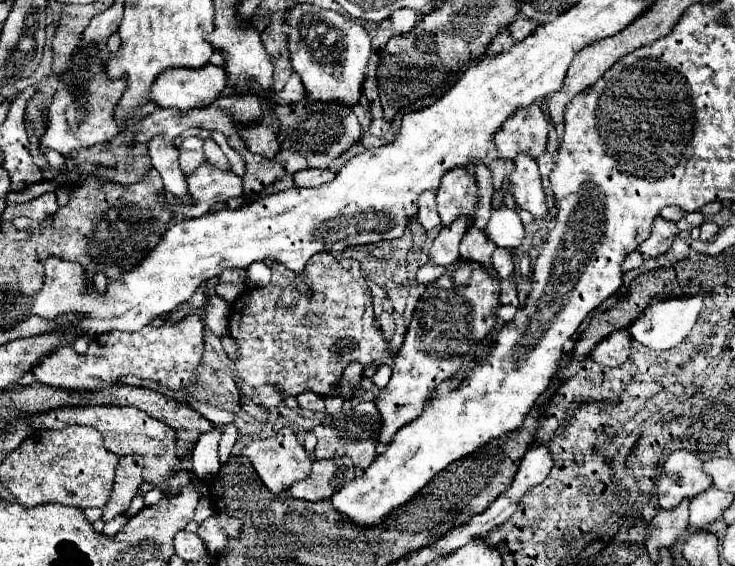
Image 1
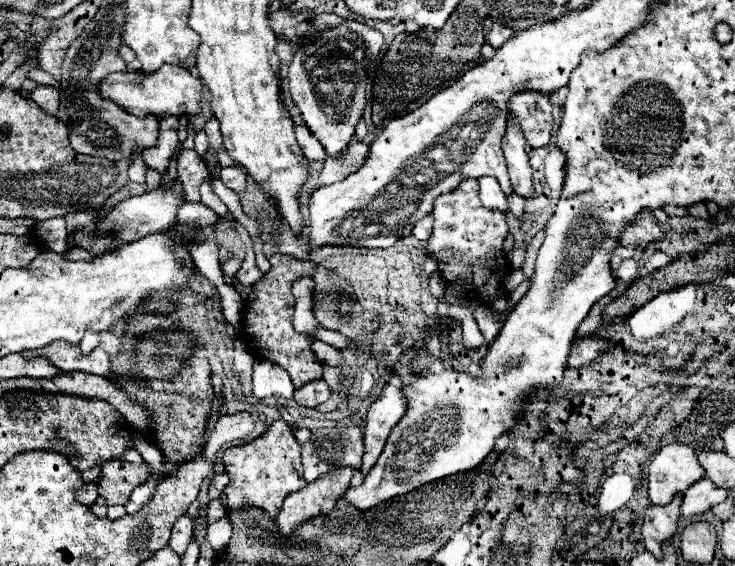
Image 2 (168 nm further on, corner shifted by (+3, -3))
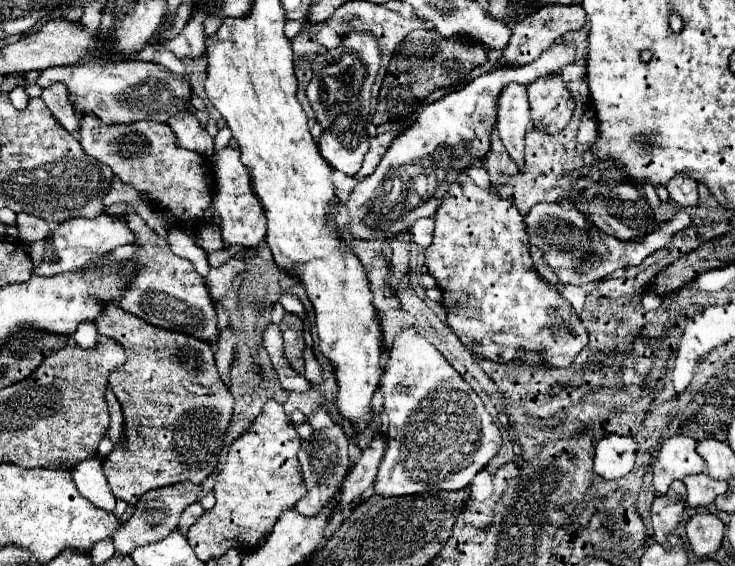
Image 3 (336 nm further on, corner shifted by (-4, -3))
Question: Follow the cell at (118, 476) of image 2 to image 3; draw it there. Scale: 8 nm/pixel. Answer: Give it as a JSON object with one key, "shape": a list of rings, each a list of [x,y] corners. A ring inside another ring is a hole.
{"shape":[[[111,303],[95,321],[95,325],[99,329],[99,335],[115,339],[127,351],[125,365],[117,367],[109,375],[109,387],[119,399],[125,413],[125,447],[115,447],[113,453],[103,459],[103,471],[113,489],[113,495],[127,503],[137,503],[147,491],[173,485],[183,479],[203,483],[217,469],[235,405],[233,395],[223,385],[217,373],[211,345],[187,333],[149,325],[147,321],[117,307],[117,303]]]}

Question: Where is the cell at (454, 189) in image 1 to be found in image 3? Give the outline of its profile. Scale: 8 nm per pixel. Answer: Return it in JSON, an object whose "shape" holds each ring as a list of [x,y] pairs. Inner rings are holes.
{"shape":[[[461,173],[457,177],[455,183],[449,185],[449,191],[443,195],[443,203],[439,207],[439,211],[435,213],[433,217],[435,221],[435,237],[433,237],[433,243],[425,249],[425,265],[429,269],[429,273],[435,277],[437,281],[437,287],[443,291],[443,303],[449,311],[447,315],[447,323],[449,327],[459,335],[459,339],[463,341],[463,345],[473,351],[477,357],[483,357],[483,359],[491,359],[491,361],[497,361],[497,363],[511,363],[515,359],[515,351],[519,347],[523,349],[529,349],[529,351],[539,351],[539,353],[545,353],[545,359],[547,359],[547,365],[549,367],[569,367],[575,359],[575,355],[581,353],[581,349],[589,343],[589,335],[587,335],[587,329],[585,325],[581,323],[581,319],[575,315],[573,307],[553,289],[553,285],[545,283],[539,279],[539,275],[535,273],[535,265],[533,265],[533,259],[529,255],[529,235],[525,233],[525,223],[523,223],[523,217],[519,215],[519,211],[515,209],[515,205],[509,201],[509,199],[503,199],[499,197],[497,193],[487,193],[483,189],[479,189],[467,173]]]}

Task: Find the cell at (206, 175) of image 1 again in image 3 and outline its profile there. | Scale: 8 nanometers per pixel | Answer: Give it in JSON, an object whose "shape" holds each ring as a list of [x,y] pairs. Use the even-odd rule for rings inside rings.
{"shape":[[[101,213],[95,219],[79,217],[79,219],[63,221],[63,223],[59,223],[55,227],[55,231],[51,233],[49,239],[51,239],[53,251],[45,251],[43,263],[37,269],[33,269],[37,275],[43,275],[43,277],[59,275],[59,273],[65,273],[65,271],[73,271],[73,269],[85,267],[87,263],[99,259],[101,255],[107,255],[107,253],[111,253],[113,249],[117,249],[121,245],[133,243],[135,241],[135,233],[127,227],[127,221],[125,221],[123,215]]]}

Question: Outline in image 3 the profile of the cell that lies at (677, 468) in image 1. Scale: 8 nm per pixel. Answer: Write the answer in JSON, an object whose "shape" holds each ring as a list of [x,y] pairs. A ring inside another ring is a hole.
{"shape":[[[669,437],[653,465],[653,485],[657,495],[665,495],[675,479],[705,471],[703,457],[697,453],[697,441],[691,437]]]}

